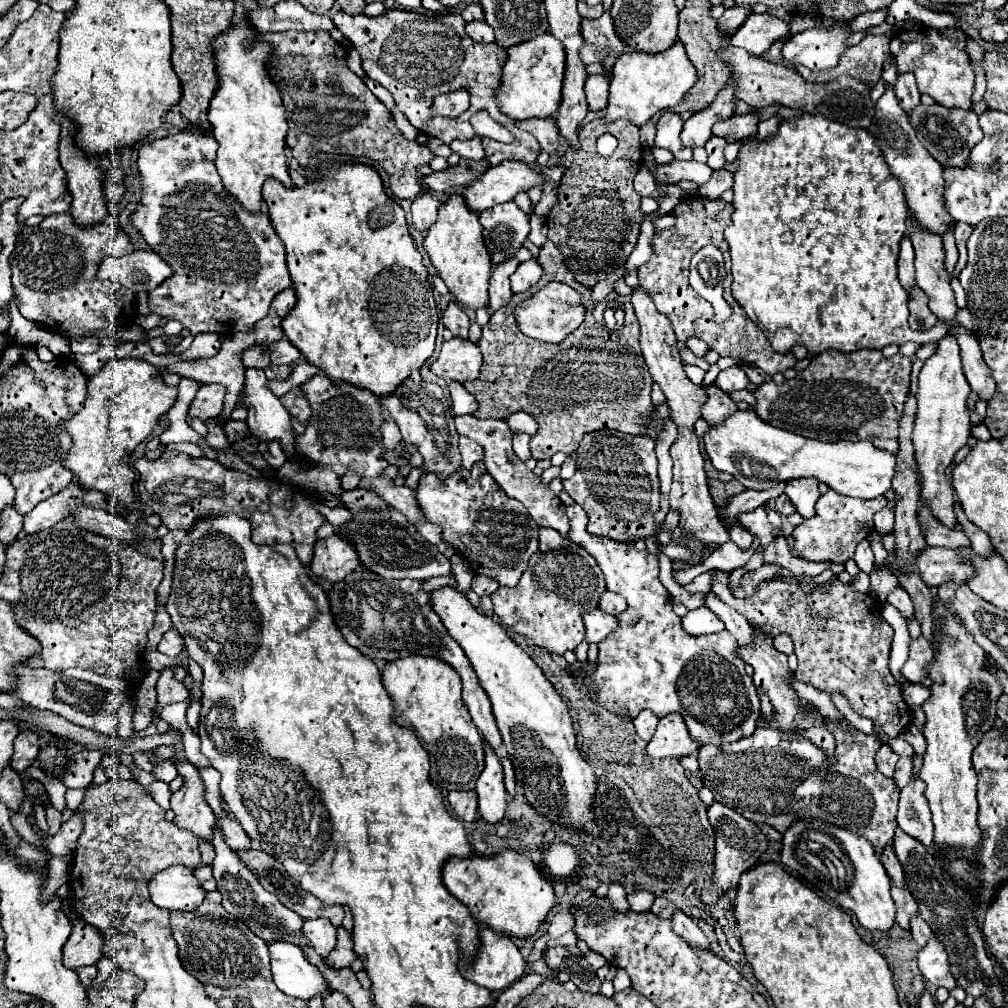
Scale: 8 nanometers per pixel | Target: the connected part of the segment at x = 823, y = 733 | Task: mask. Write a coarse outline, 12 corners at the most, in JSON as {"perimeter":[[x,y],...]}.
{"perimeter":[[820,724],[802,732],[826,756],[834,754],[834,736]]}

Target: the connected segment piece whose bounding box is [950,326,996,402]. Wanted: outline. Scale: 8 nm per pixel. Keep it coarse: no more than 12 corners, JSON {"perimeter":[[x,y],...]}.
{"perimeter":[[950,328],[960,344],[962,368],[972,392],[990,402],[996,384],[976,336]]}

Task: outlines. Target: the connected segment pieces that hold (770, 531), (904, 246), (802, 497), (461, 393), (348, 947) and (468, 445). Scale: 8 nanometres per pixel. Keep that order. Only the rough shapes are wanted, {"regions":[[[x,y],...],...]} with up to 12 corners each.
{"regions":[[[766,506],[738,514],[742,524],[762,546],[778,536],[766,518]],[[910,238],[900,242],[898,278],[906,290],[914,282],[914,248]],[[788,480],[786,496],[798,514],[814,516],[818,480]],[[450,382],[456,416],[474,414],[478,402],[460,382]],[[338,928],[338,944],[326,958],[332,968],[350,966],[358,958],[350,932]],[[460,436],[462,466],[484,458],[482,448],[474,440]]]}

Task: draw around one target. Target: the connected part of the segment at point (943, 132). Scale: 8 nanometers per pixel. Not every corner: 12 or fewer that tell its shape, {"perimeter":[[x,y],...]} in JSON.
{"perimeter":[[918,106],[910,122],[944,166],[982,138],[974,110]]}

